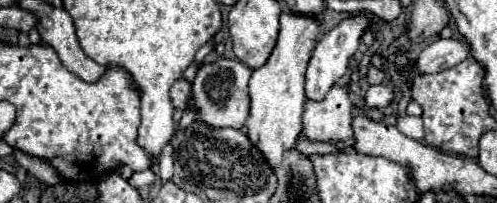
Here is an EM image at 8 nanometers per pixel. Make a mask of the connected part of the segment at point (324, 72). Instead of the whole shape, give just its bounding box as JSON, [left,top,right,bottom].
[304,17,370,101]

